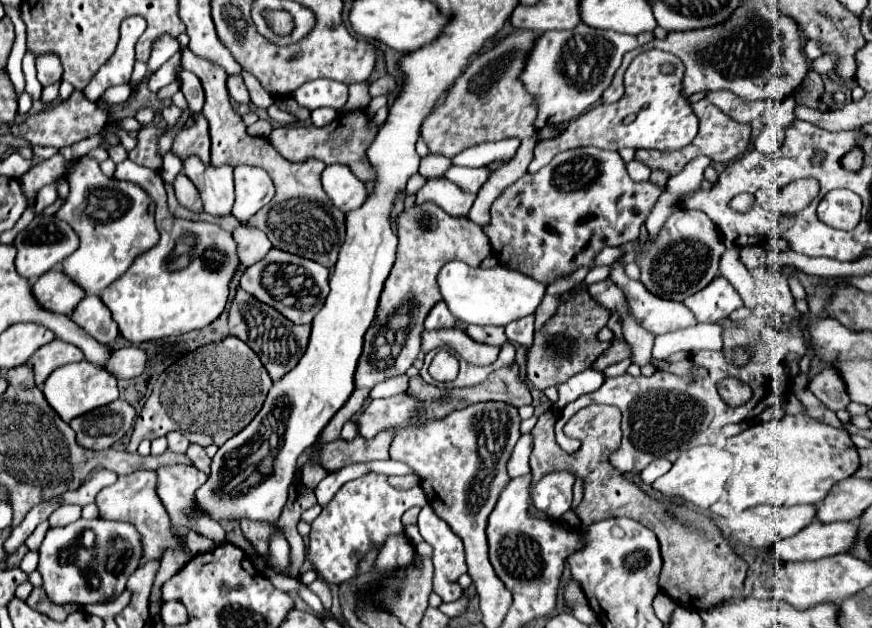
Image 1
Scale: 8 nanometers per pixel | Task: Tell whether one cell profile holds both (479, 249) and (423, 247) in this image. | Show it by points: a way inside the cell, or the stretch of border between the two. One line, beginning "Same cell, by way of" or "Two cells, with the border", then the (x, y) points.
Same cell, by way of (458, 236), (442, 230)

